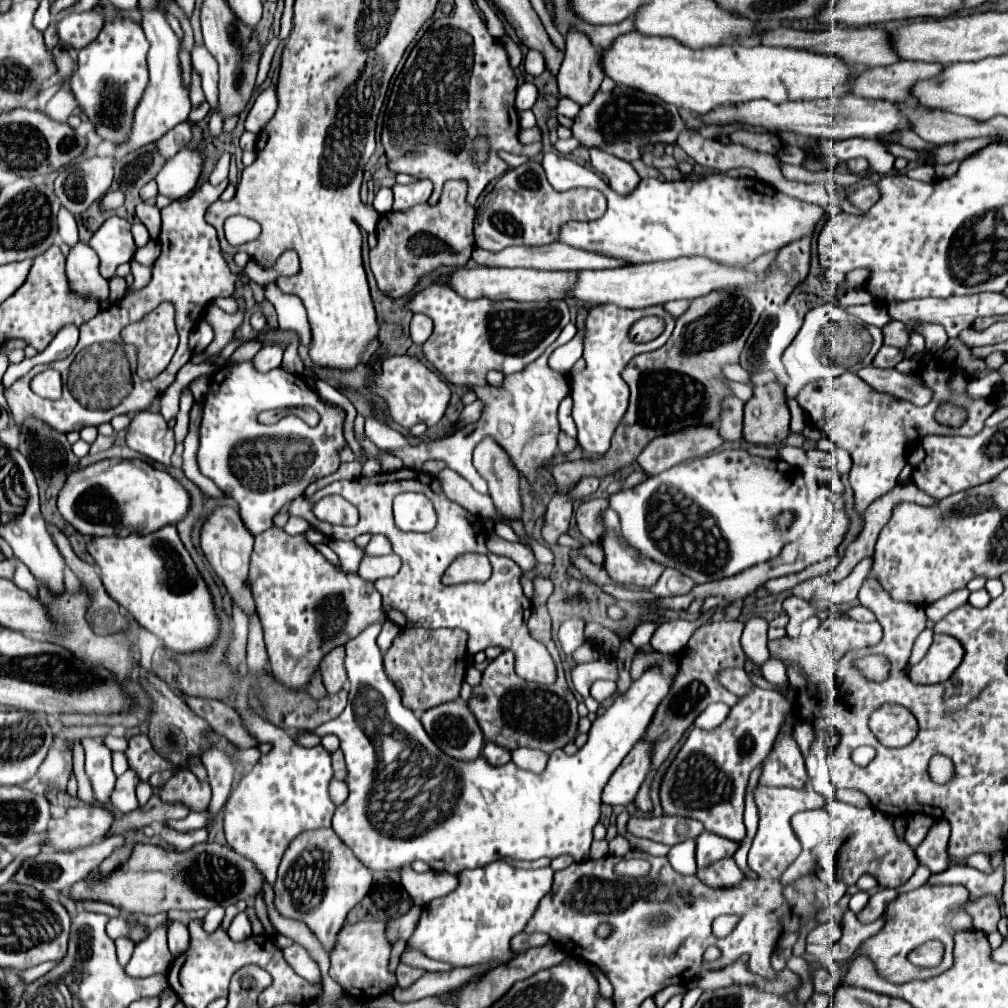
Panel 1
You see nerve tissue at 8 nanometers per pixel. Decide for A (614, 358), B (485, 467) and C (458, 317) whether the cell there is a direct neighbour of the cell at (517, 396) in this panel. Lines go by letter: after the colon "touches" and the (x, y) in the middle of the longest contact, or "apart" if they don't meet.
A: touches (569, 387)
B: touches (502, 448)
C: touches (541, 354)

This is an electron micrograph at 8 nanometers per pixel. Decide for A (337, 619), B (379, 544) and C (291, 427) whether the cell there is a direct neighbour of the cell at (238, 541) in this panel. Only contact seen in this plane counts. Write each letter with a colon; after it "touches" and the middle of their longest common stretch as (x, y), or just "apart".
A: touches (247, 576)
B: apart
C: touches (243, 521)

